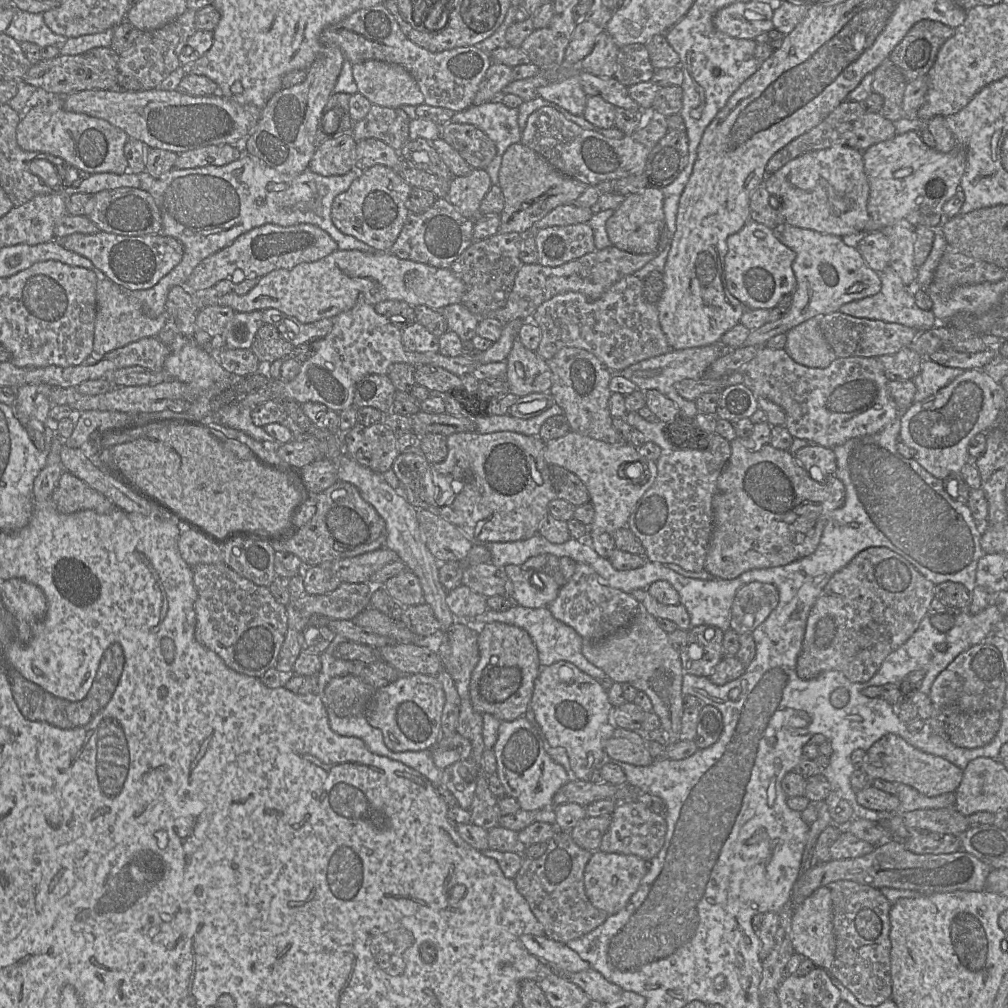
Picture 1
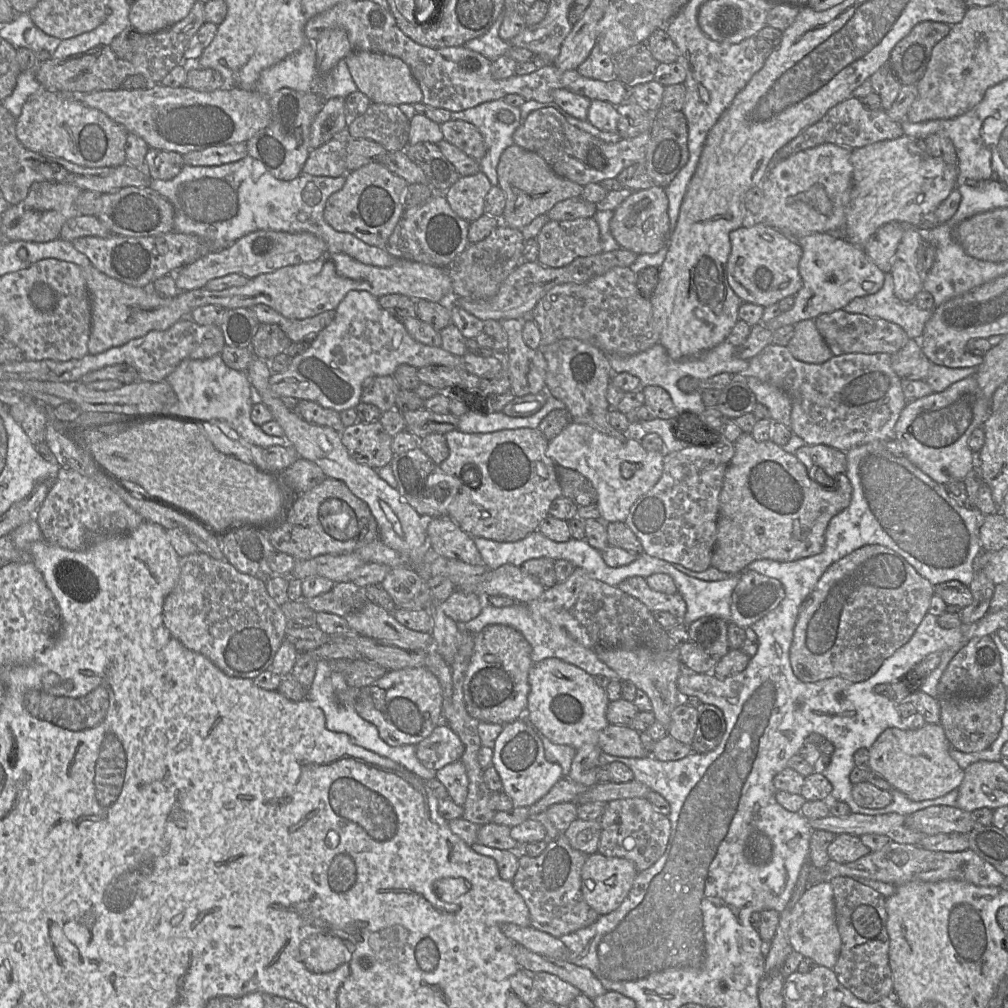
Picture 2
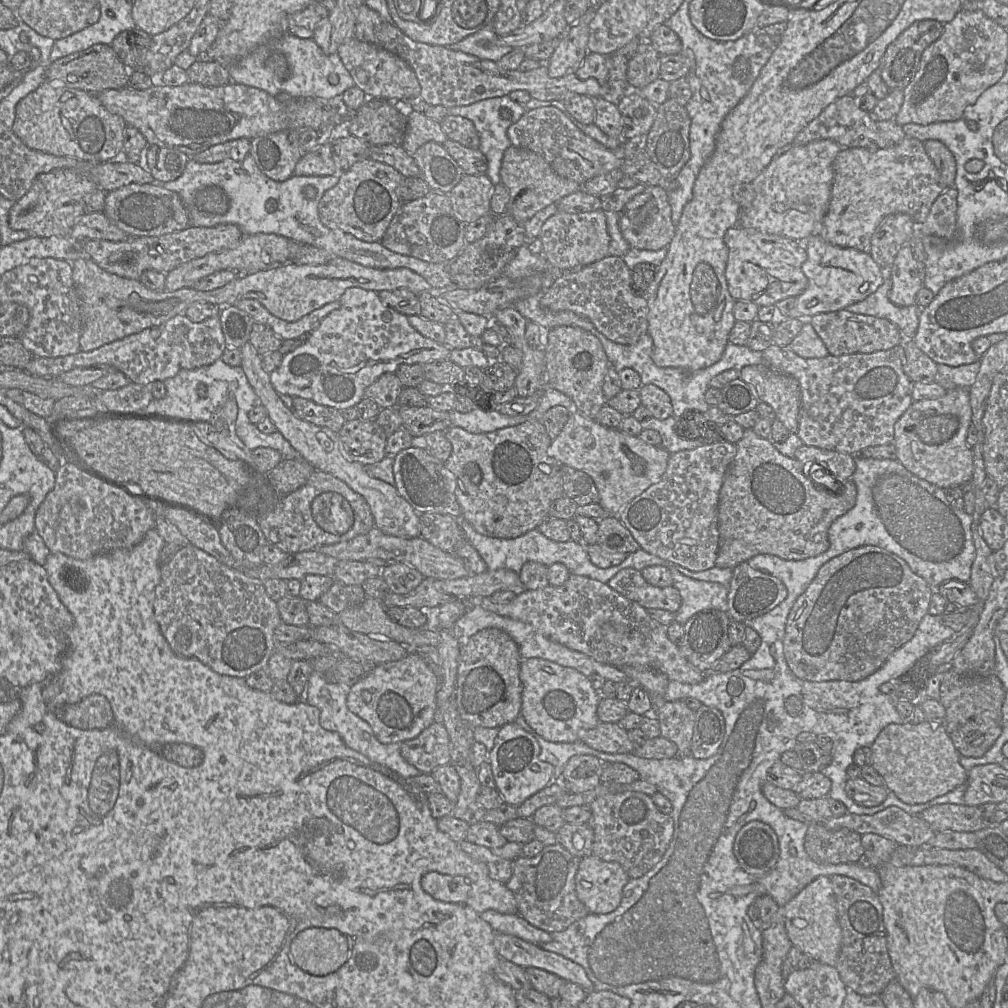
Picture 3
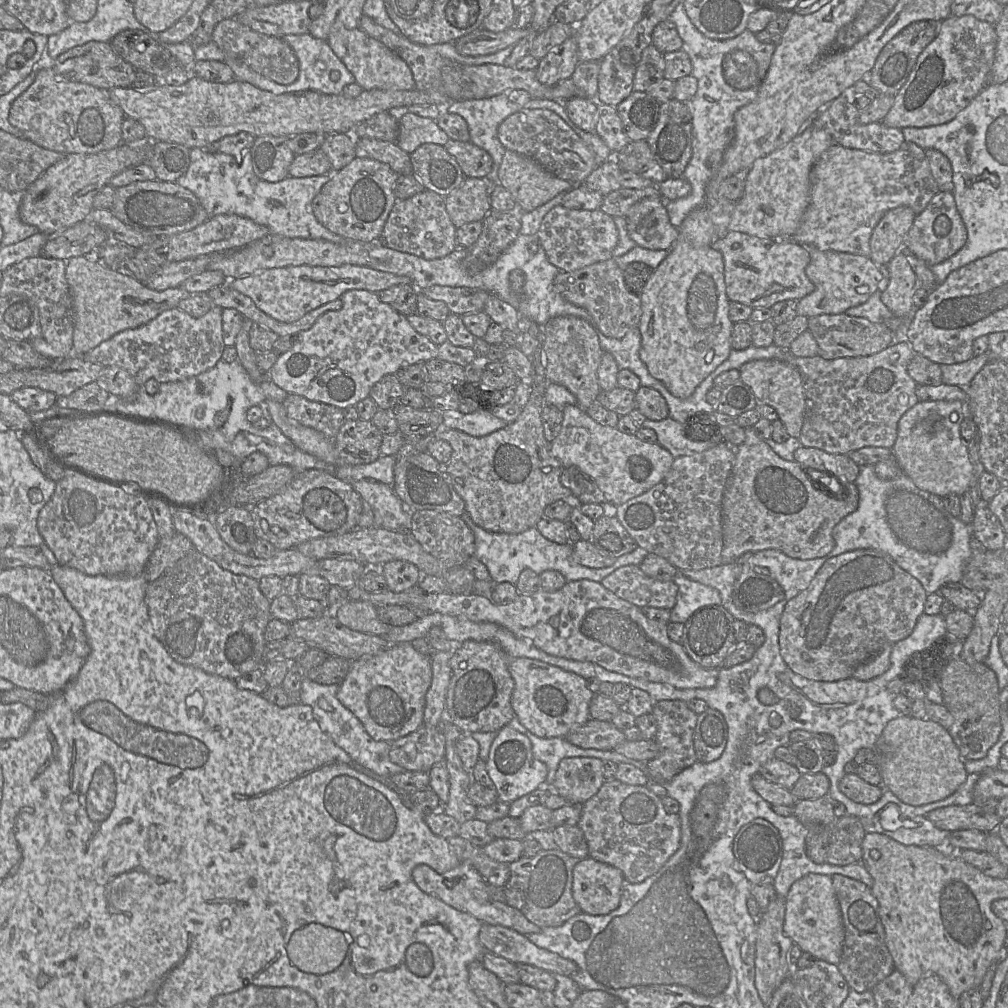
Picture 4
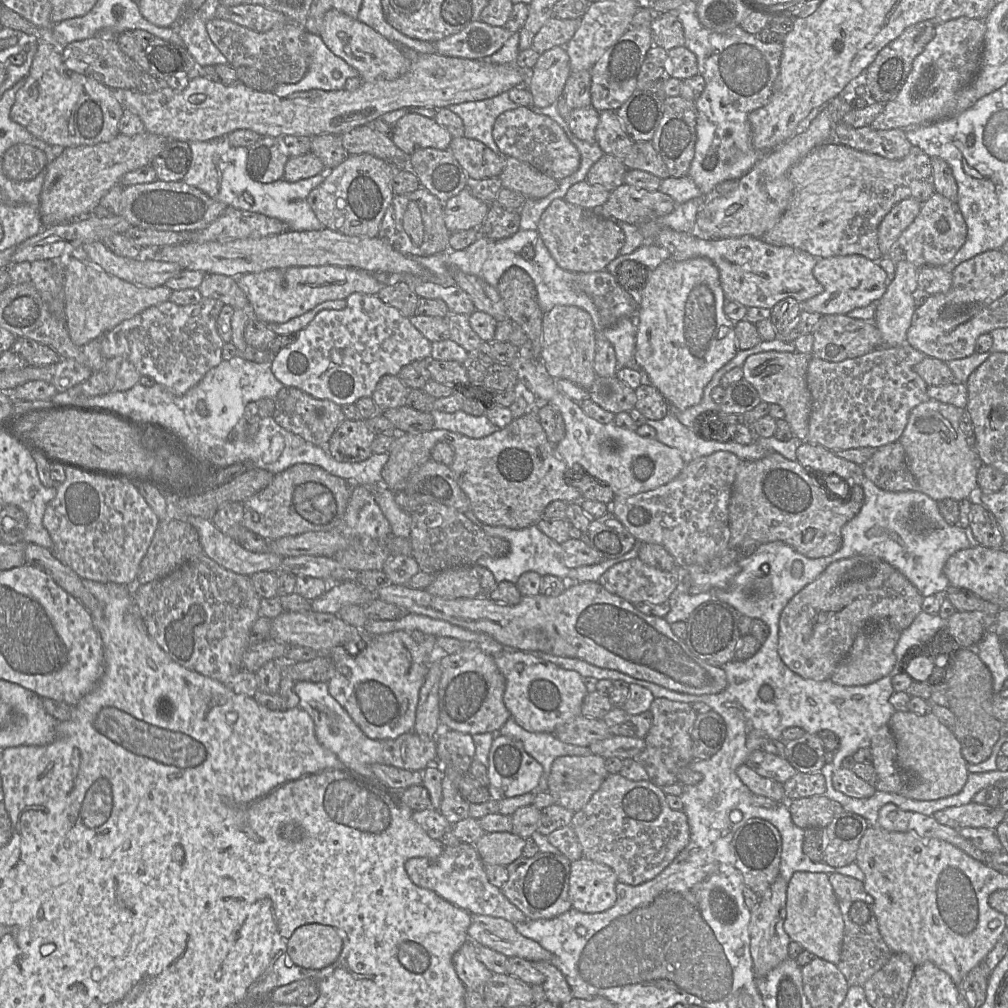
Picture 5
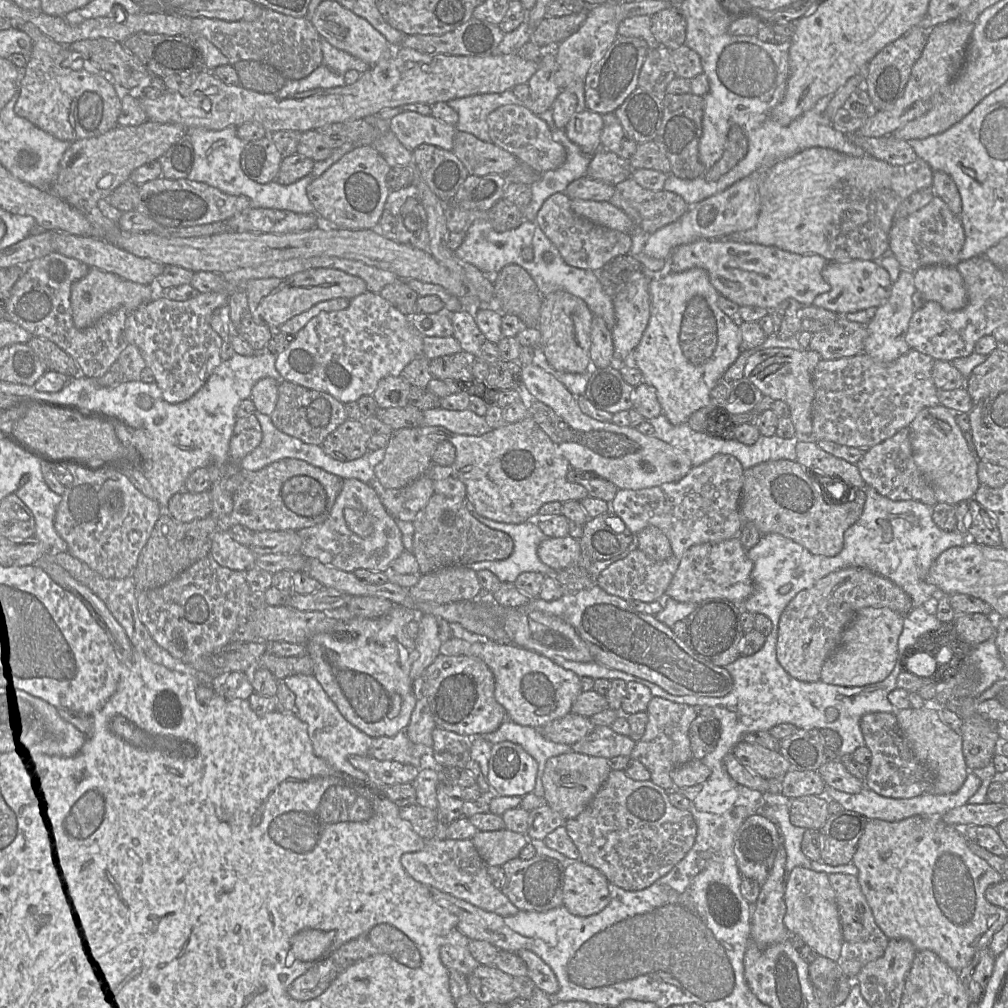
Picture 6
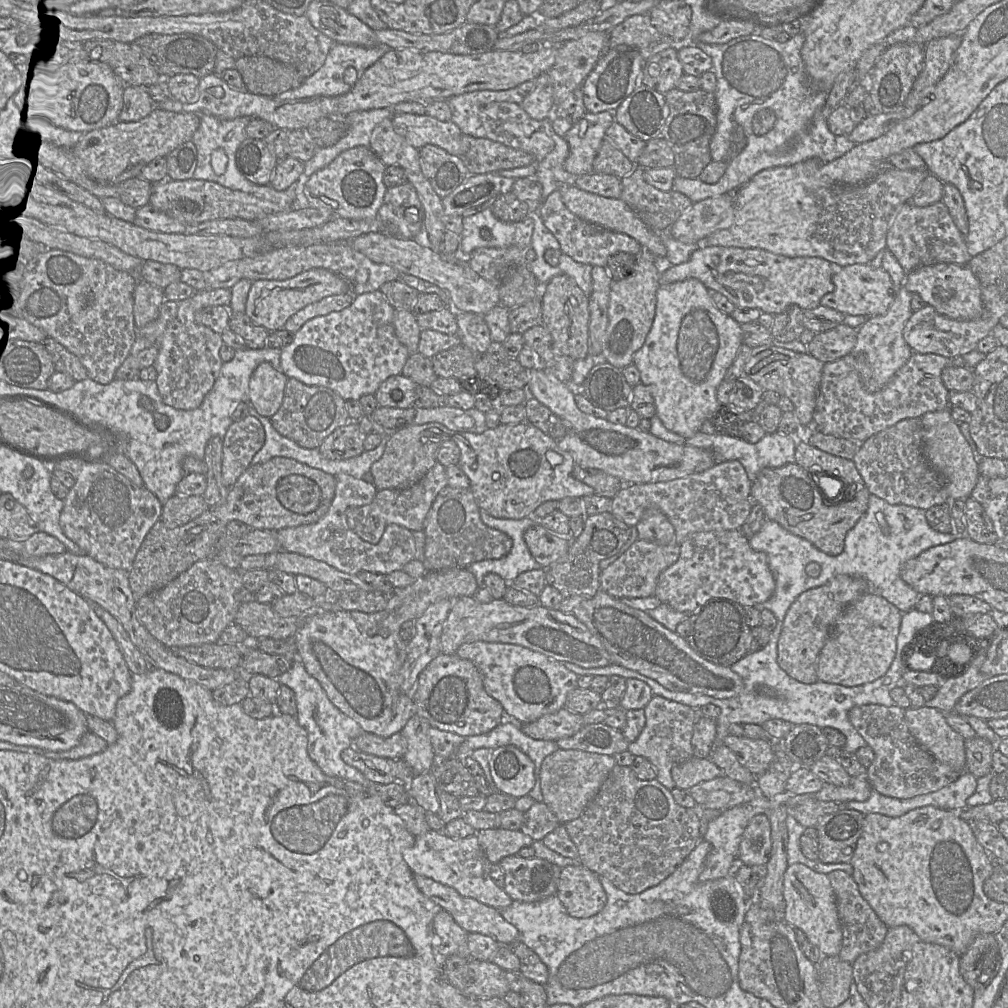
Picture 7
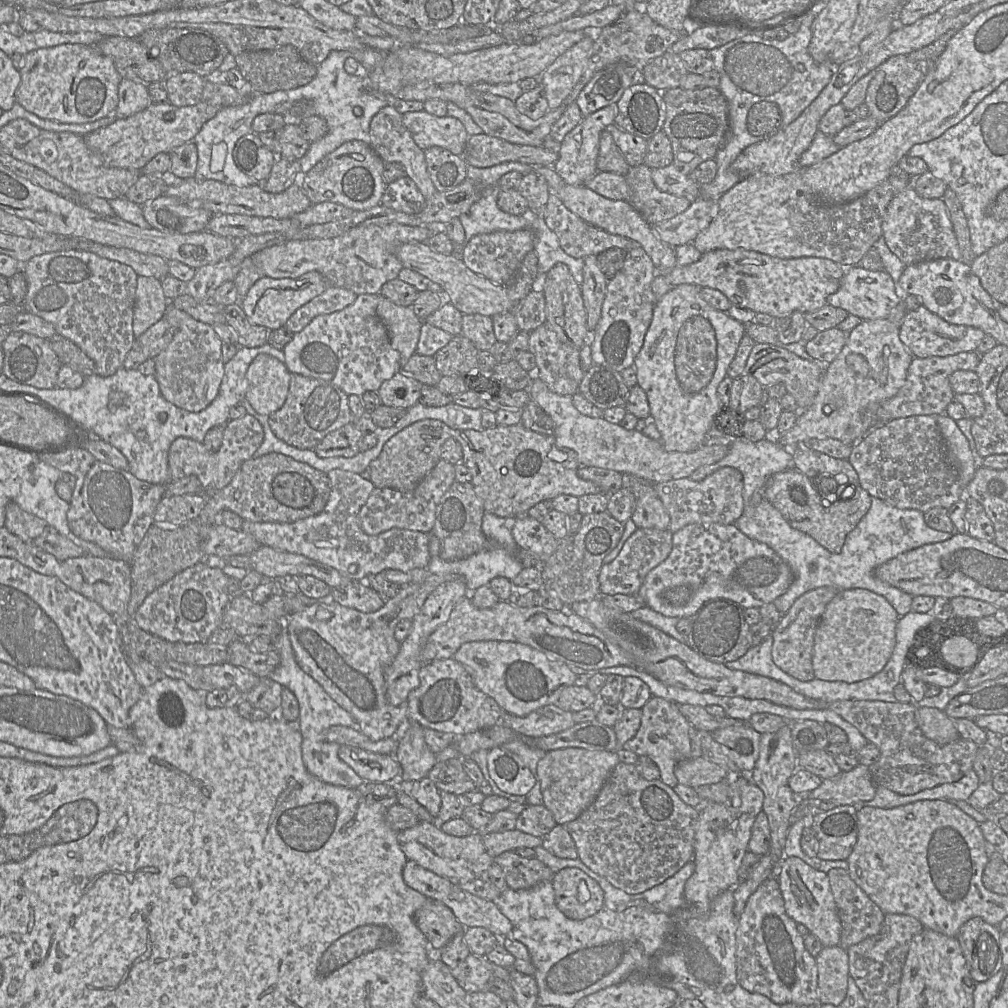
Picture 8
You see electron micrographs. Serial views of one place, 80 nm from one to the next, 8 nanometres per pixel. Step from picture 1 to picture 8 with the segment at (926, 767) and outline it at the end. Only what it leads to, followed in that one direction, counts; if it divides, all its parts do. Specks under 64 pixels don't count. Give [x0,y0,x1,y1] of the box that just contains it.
[916,708,960,745]

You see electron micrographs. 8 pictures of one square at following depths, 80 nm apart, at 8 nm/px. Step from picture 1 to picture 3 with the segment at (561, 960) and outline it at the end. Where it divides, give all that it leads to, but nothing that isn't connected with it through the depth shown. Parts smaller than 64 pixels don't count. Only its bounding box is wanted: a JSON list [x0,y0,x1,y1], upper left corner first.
[481,910,552,946]

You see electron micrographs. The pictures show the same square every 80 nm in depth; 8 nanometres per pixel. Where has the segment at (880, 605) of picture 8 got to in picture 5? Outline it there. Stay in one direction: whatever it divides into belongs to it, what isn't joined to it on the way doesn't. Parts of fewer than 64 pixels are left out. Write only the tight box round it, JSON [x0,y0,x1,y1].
[830,620,900,686]

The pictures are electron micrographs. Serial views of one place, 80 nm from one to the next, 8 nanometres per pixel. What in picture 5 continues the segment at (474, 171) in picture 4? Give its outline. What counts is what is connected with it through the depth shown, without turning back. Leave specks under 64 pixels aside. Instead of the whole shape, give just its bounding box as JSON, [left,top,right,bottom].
[450,136,506,179]

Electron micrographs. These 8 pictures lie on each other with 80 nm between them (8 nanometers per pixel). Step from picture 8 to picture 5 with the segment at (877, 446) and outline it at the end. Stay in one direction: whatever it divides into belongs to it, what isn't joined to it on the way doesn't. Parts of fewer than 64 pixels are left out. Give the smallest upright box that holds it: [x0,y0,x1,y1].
[862,441,918,492]

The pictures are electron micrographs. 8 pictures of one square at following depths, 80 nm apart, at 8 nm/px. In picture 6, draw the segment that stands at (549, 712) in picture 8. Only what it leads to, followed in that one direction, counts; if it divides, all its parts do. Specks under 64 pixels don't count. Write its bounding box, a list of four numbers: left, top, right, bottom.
[537,712,595,745]

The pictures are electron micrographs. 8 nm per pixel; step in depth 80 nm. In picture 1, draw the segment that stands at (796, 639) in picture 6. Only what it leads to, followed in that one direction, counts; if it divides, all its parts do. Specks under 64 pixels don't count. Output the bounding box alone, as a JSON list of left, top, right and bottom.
[797,546,934,683]

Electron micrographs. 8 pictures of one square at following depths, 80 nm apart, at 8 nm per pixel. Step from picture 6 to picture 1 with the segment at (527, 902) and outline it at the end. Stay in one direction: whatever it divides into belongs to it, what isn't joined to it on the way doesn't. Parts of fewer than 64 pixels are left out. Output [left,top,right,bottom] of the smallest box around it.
[514,831,609,944]

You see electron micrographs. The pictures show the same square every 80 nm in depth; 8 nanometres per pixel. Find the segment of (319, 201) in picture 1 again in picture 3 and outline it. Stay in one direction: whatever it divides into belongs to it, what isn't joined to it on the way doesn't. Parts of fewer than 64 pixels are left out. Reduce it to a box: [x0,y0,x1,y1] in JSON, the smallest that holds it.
[153,153,454,292]

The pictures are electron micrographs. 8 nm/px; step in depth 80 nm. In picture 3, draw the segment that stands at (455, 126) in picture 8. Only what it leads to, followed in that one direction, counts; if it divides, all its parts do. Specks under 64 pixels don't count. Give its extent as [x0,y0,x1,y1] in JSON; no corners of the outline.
[402,110,447,155]

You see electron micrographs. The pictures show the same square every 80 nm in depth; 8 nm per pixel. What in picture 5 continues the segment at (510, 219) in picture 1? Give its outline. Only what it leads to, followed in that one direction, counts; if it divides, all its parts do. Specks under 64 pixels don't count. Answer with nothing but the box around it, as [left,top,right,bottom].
[499,156,558,199]

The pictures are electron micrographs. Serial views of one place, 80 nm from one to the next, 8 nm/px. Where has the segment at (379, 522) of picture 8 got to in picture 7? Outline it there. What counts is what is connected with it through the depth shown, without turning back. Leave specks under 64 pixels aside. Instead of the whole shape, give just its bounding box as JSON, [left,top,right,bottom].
[346,461,448,544]

